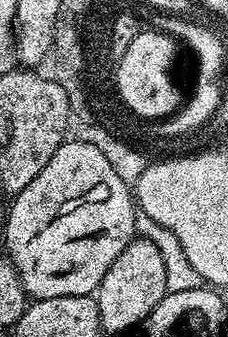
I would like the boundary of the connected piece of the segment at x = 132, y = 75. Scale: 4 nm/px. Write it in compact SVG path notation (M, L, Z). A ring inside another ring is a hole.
M145 28L122 55L120 65L120 89L130 107L141 112L166 111L170 103L181 103L182 94L176 86L176 47L178 41L169 34Z

